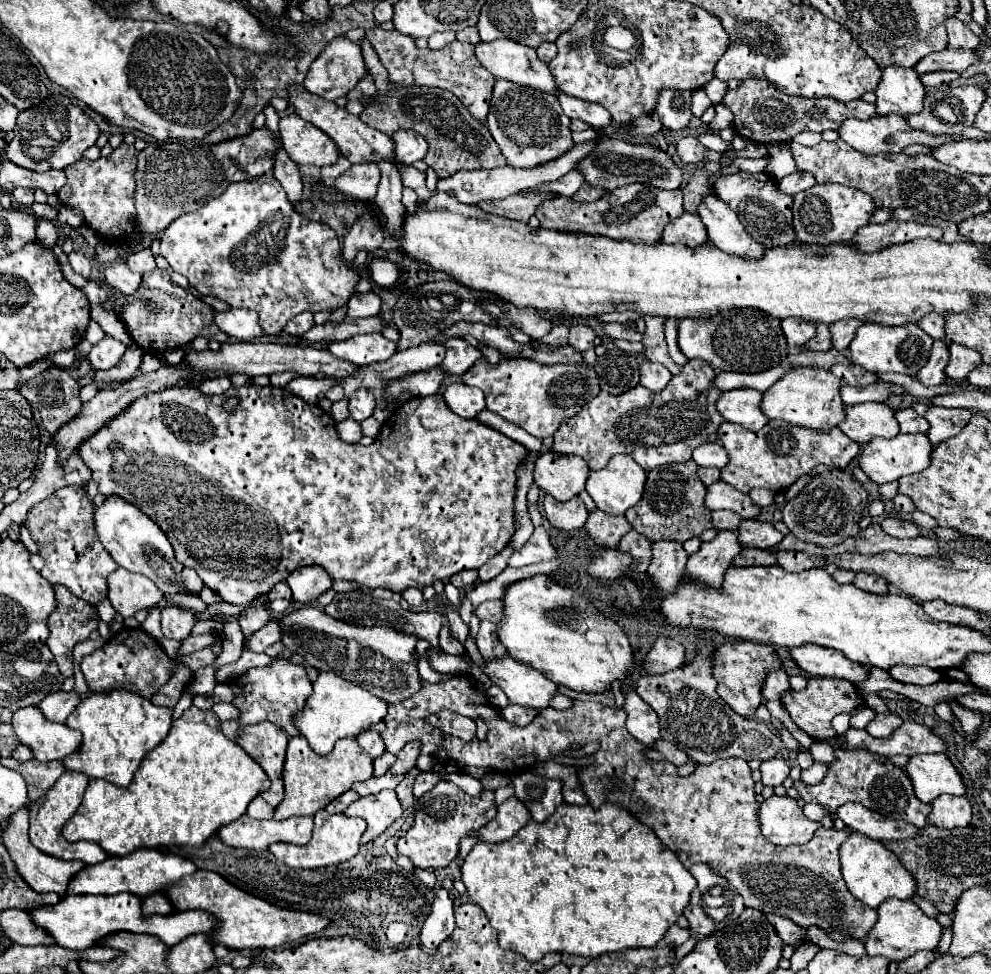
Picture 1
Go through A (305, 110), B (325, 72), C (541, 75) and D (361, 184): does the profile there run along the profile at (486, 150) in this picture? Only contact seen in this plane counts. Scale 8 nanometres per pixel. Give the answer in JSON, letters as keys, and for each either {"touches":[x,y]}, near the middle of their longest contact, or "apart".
{"A":{"touches":[373,127]},"B":{"touches":[363,59]},"C":"apart","D":"apart"}

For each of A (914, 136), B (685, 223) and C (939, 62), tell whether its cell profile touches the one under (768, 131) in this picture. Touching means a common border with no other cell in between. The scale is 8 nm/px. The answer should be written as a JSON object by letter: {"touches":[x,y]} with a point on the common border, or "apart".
{"A":{"touches":[857,118]},"B":"apart","C":"apart"}

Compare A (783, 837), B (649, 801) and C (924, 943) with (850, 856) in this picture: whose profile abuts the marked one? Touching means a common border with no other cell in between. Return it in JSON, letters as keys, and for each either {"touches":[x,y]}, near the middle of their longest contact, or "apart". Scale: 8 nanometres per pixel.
{"A":"apart","B":{"touches":[844,880]},"C":{"touches":[895,898]}}

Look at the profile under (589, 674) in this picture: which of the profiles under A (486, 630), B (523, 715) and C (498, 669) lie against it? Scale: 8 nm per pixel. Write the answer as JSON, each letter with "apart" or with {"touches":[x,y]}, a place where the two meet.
{"A":{"touches":[500,639]},"B":"apart","C":{"touches":[532,667]}}

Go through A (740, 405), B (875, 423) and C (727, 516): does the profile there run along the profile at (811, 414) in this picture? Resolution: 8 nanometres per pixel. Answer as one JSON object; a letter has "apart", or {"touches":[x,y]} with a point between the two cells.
{"A":{"touches":[761,409]},"B":{"touches":[844,418]},"C":"apart"}

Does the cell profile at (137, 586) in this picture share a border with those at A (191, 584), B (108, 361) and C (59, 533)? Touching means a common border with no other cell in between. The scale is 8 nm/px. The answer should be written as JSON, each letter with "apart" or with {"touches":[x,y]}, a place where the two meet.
{"A":"apart","B":"apart","C":{"touches":[106,581]}}

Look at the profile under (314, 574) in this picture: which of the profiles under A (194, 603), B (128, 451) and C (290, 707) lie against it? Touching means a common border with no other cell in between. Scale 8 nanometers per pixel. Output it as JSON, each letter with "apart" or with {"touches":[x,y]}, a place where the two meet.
{"A":"apart","B":{"touches":[311,565]},"C":"apart"}

